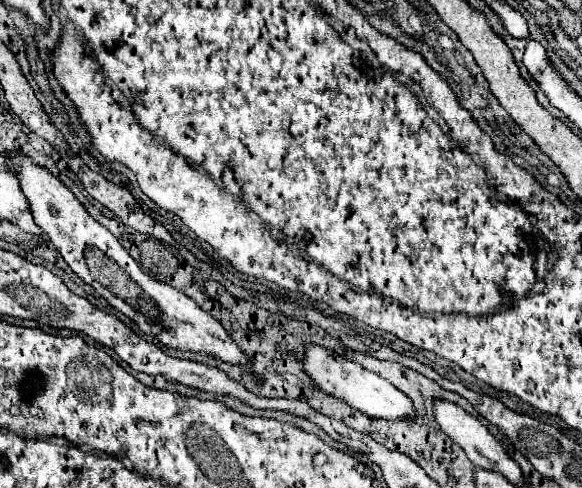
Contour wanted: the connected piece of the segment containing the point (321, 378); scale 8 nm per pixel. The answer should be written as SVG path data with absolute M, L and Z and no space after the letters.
M307 346L305 362L301 362L301 366L315 380L319 390L345 400L351 408L357 408L371 418L383 418L383 420L415 420L417 418L413 400L405 396L401 390L397 390L391 382L387 382L385 378L381 378L371 370L361 368L355 362L341 358L339 354L323 346Z

